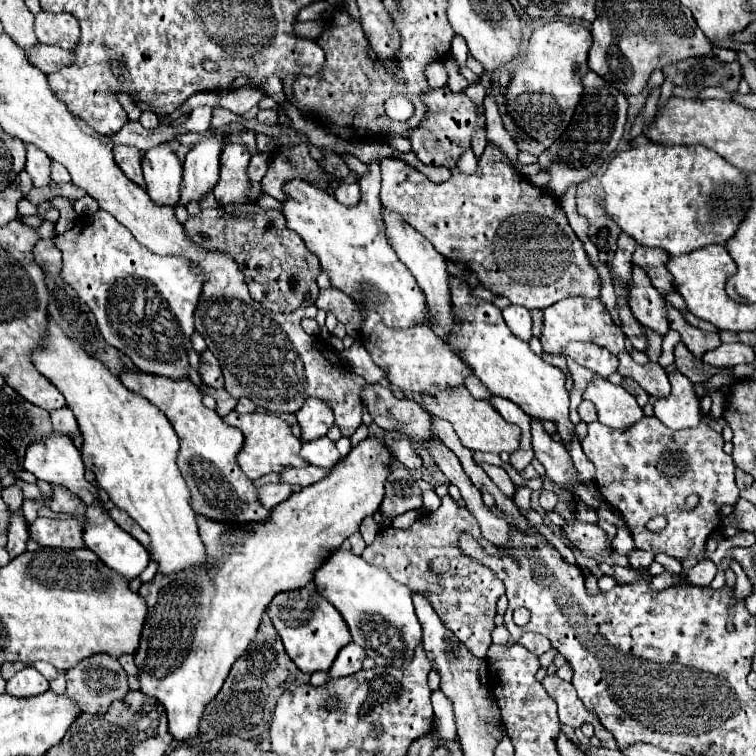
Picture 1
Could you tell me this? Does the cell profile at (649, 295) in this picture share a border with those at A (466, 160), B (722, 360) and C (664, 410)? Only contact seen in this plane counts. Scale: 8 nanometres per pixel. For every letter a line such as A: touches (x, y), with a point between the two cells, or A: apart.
A: apart
B: apart
C: apart

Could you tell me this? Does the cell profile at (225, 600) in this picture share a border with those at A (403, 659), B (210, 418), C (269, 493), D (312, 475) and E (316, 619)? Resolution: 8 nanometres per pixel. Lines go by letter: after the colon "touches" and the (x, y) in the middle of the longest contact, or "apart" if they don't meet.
A: touches (323, 562)
B: touches (234, 524)
C: touches (281, 502)
D: touches (319, 480)
E: touches (285, 590)

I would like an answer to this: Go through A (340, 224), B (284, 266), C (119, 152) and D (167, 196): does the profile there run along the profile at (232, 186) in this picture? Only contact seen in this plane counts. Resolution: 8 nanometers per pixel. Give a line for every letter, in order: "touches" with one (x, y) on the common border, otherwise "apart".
A: apart
B: touches (233, 202)
C: apart
D: apart

